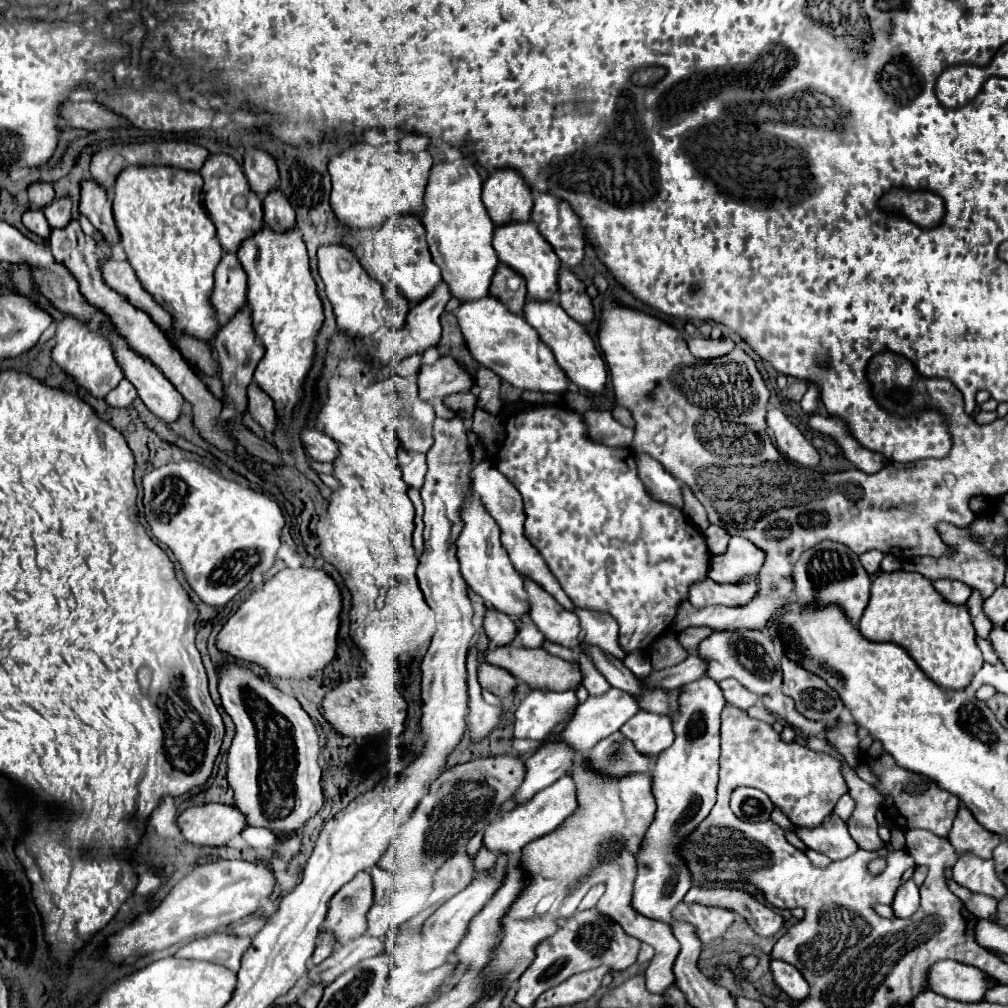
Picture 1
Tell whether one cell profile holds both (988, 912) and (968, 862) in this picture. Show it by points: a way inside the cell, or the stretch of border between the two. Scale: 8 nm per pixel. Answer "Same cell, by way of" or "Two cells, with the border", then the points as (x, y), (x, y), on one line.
Two cells, with the border (952, 870), (952, 879), (958, 885), (968, 888), (970, 891), (983, 893), (999, 900)

